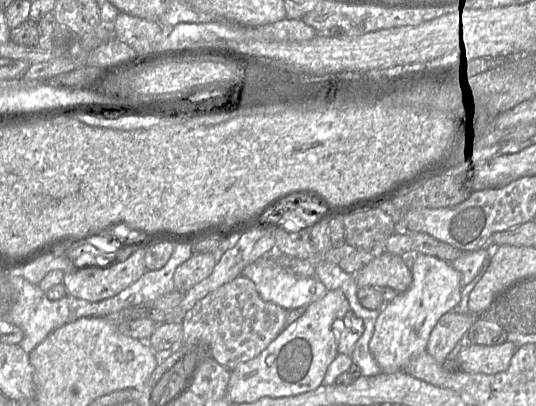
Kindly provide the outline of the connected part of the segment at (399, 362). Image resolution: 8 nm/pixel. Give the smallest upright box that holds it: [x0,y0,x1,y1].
[369,254,461,373]

